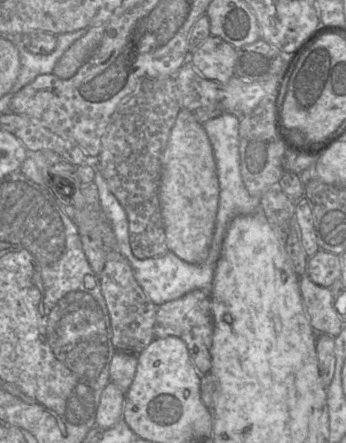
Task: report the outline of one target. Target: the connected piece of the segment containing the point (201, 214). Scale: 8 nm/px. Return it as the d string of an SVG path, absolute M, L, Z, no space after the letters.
M189 110L179 111L162 153L158 198L168 250L189 264L204 263L215 230L219 183L206 131Z

